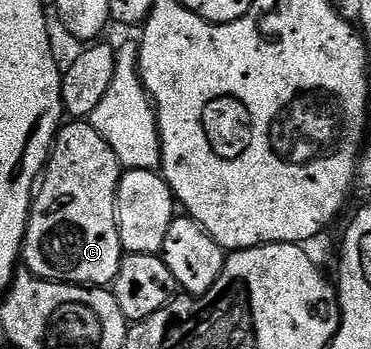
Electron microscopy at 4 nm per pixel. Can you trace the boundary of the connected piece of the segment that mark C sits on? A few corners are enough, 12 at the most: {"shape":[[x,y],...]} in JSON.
{"shape":[[68,121],[32,200],[22,263],[107,288],[125,250],[122,168]]}

